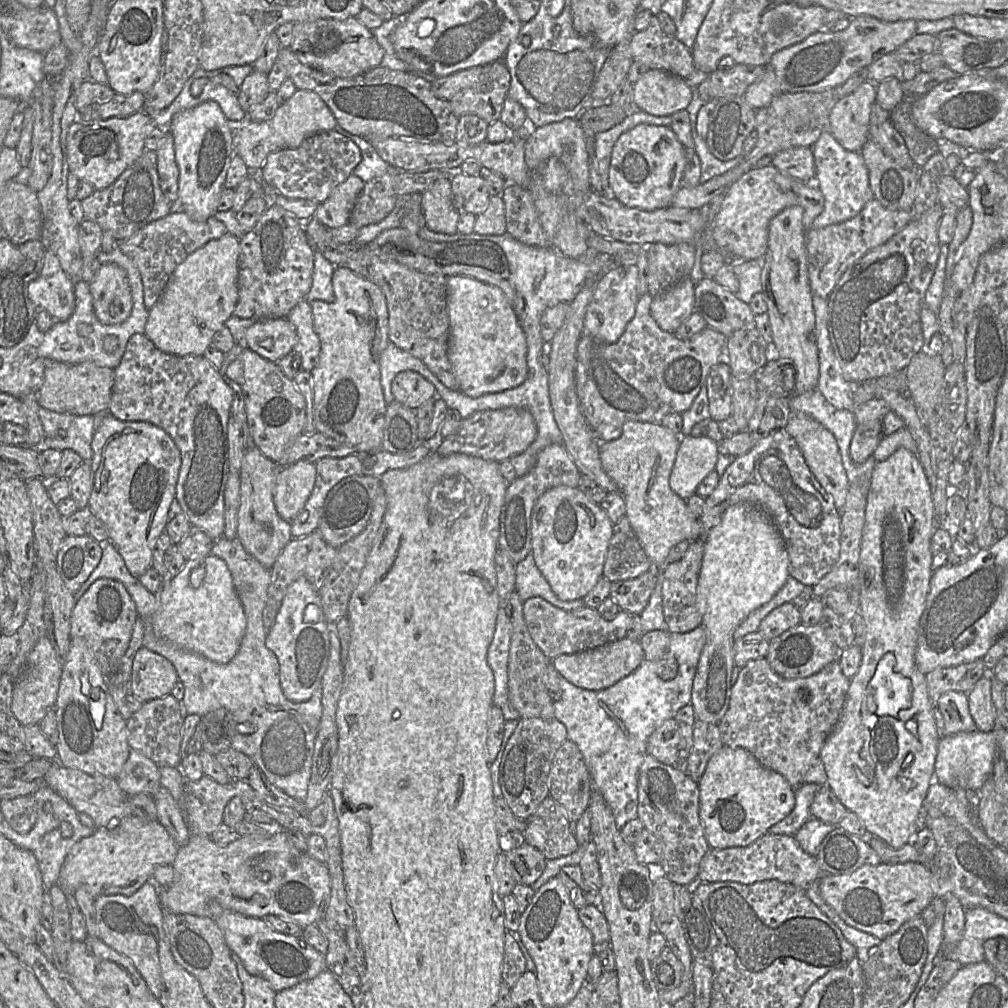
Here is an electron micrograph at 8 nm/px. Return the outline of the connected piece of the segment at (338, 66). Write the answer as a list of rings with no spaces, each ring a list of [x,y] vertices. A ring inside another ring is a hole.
[[[348,17],[343,21],[318,19],[313,22],[294,23],[289,48],[302,64],[341,78],[350,78],[379,66],[384,56],[384,49],[378,44],[371,30],[356,17]]]

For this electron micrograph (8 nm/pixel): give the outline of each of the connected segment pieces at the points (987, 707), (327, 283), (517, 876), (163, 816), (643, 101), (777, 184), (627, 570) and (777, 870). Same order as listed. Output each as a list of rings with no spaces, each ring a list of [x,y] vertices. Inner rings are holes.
[[[985,674],[967,693],[969,711],[975,722],[976,730],[980,732],[990,732],[998,726],[991,699],[991,686],[991,675]]]
[[[313,250],[313,256],[312,285],[305,299],[309,303],[314,300],[333,302],[335,295],[332,286],[332,276],[336,266],[329,262],[321,251]]]
[[[526,842],[505,852],[506,868],[518,884],[531,886],[543,873],[546,861],[535,847]]]
[[[162,786],[153,795],[153,799],[157,809],[157,820],[165,827],[178,846],[184,845],[190,836],[190,831],[178,802]]]
[[[649,70],[633,83],[634,106],[655,116],[671,116],[686,109],[692,97],[686,80],[663,70]]]
[[[773,165],[753,168],[734,182],[725,193],[719,211],[712,218],[712,239],[721,251],[732,258],[761,261],[768,246],[771,219],[791,206],[802,207],[802,223],[808,231],[814,219],[824,210],[824,196],[814,183],[790,178]]]
[[[624,515],[613,525],[603,577],[611,583],[637,578],[653,569],[637,535]]]
[[[767,832],[745,847],[710,848],[700,862],[697,879],[702,882],[733,881],[745,885],[763,880],[778,880],[807,890],[822,875],[816,857],[806,853],[795,836]]]

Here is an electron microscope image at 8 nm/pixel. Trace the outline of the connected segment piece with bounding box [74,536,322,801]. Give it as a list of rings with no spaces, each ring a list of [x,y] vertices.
[[[224,536],[213,542],[211,554],[225,561],[234,583],[236,591],[240,593],[240,601],[246,617],[246,631],[235,656],[226,664],[218,664],[202,655],[184,650],[159,637],[153,631],[151,618],[158,609],[158,594],[149,592],[127,569],[122,556],[111,544],[103,545],[100,563],[91,573],[80,589],[74,593],[78,601],[89,587],[100,578],[119,581],[123,584],[135,603],[138,617],[145,621],[143,647],[166,658],[175,668],[178,680],[184,685],[184,697],[181,700],[185,714],[203,716],[211,710],[224,708],[229,711],[237,723],[250,723],[254,727],[251,734],[236,734],[232,737],[230,748],[247,755],[257,766],[267,780],[290,797],[304,801],[307,796],[307,786],[311,775],[311,763],[314,750],[314,741],[322,716],[322,690],[319,687],[312,696],[304,702],[288,700],[281,689],[279,680],[279,663],[275,654],[266,645],[266,629],[263,624],[262,612],[267,601],[267,590],[271,579],[271,569],[265,568],[259,561],[250,555],[238,538],[228,540]]]

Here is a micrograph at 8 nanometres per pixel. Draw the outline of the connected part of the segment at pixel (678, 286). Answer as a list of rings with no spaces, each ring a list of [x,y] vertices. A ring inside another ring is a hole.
[[[686,277],[654,297],[650,312],[662,330],[674,333],[691,315],[694,311],[694,288],[694,282]]]

